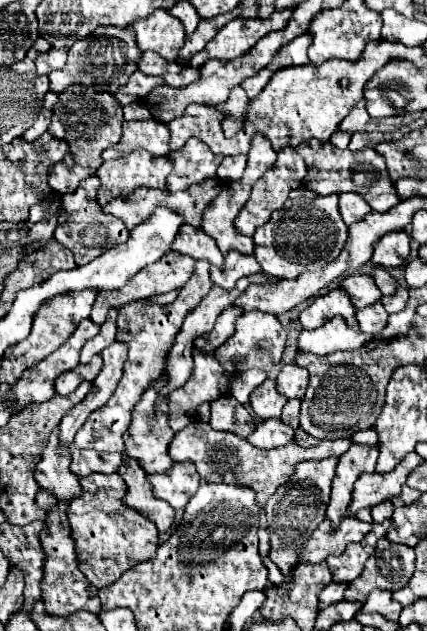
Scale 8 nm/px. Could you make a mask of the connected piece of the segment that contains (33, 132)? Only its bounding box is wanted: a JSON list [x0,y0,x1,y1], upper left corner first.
[22,108,52,142]

